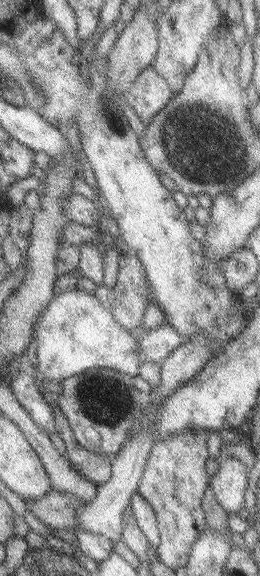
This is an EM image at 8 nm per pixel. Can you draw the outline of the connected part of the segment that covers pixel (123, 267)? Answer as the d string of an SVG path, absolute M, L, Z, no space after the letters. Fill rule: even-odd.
M121 253L118 263L116 283L111 288L99 284L94 295L123 328L132 331L142 326L148 305L146 278L135 255Z

